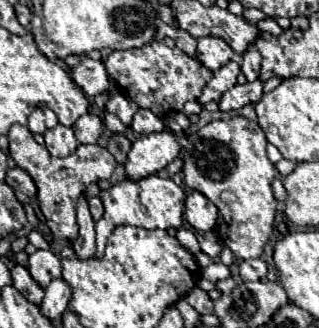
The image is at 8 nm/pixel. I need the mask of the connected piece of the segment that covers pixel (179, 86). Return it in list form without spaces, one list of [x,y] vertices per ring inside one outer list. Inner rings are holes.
[[[151,42],[141,48],[111,52],[105,68],[119,88],[141,108],[151,110],[159,118],[165,118],[173,110],[183,110],[185,102],[197,100],[203,86],[211,80],[211,72],[195,58],[187,56],[181,48],[169,48],[163,42]]]

